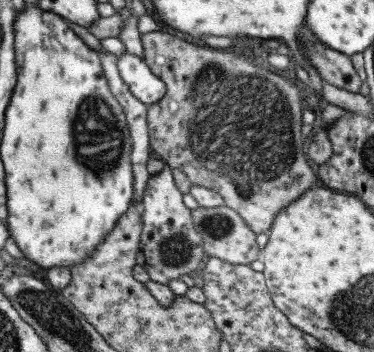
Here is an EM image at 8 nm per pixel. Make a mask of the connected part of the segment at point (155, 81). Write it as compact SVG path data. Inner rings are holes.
M125 51L116 57L116 67L130 93L144 105L157 102L165 94L163 81L149 70L141 57Z

